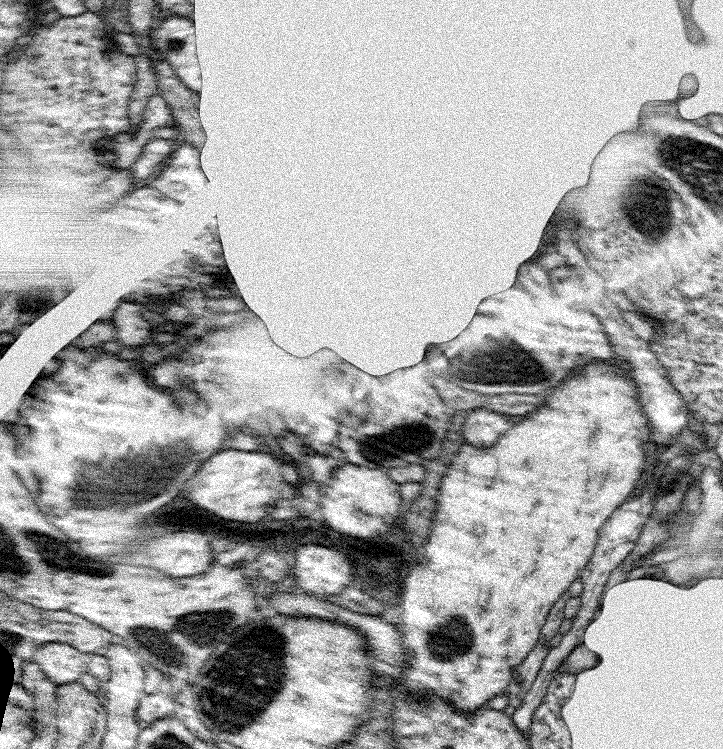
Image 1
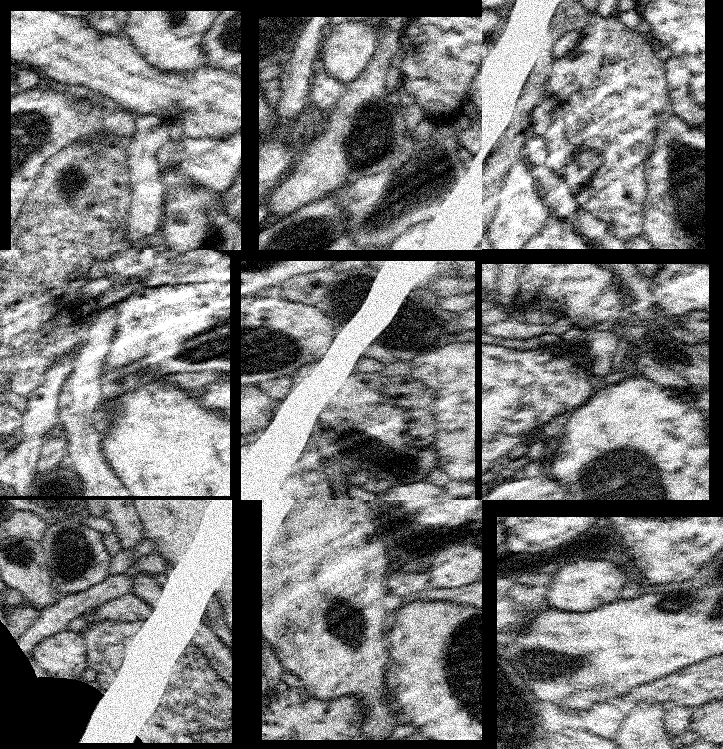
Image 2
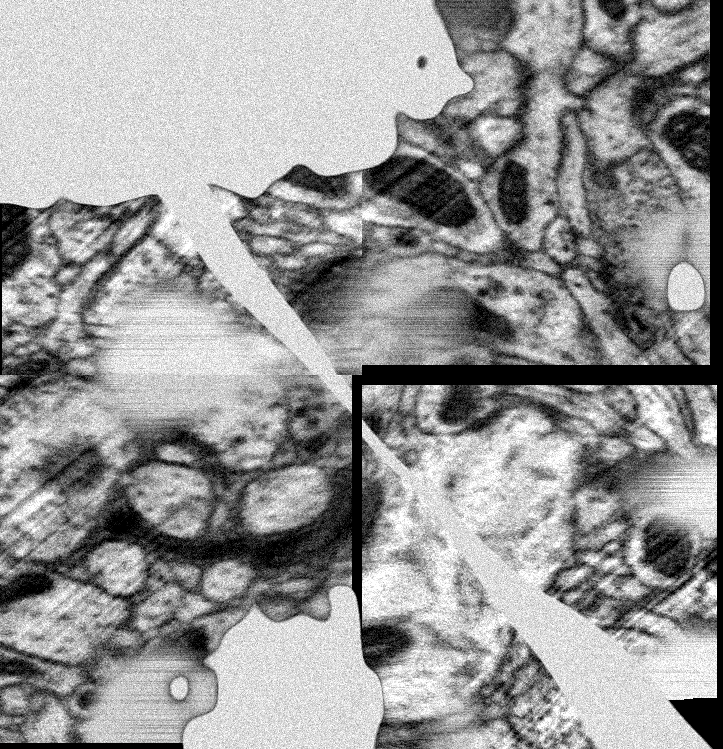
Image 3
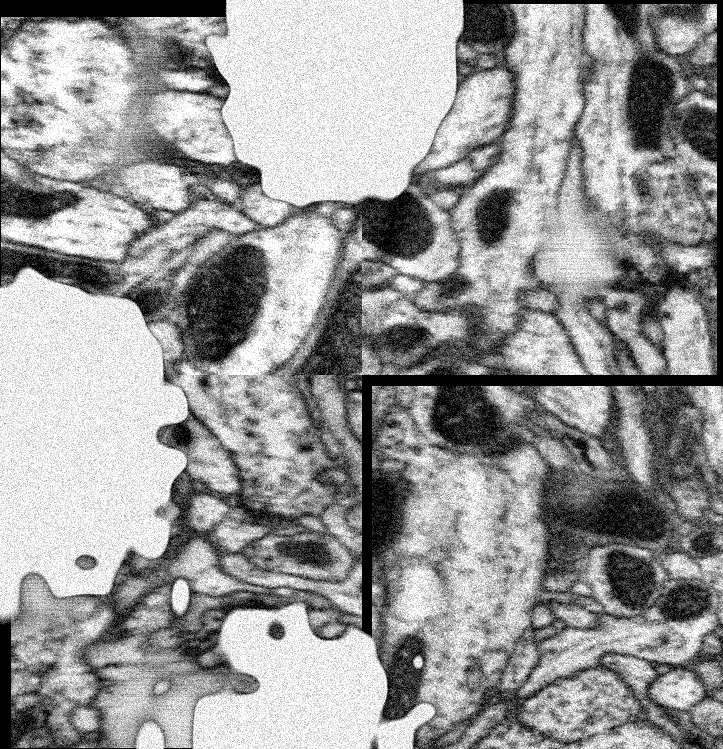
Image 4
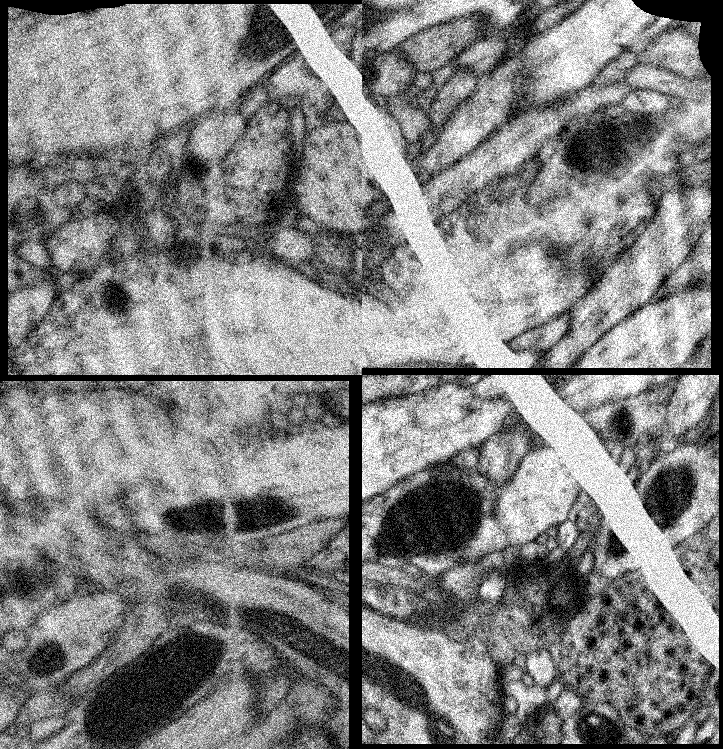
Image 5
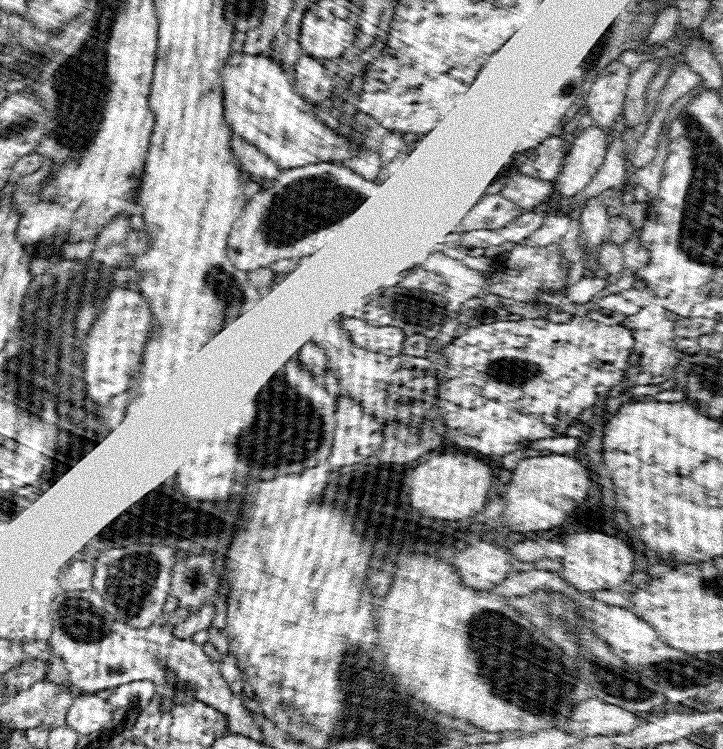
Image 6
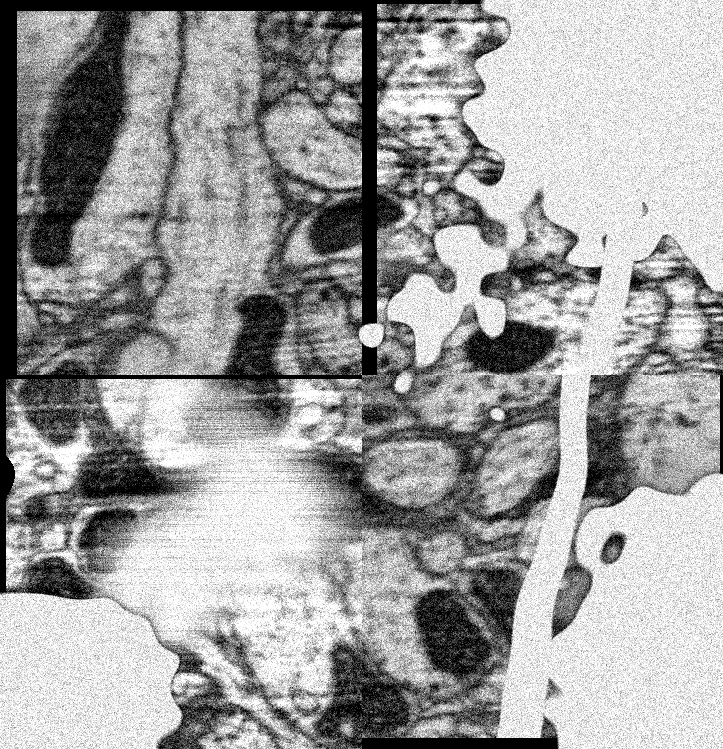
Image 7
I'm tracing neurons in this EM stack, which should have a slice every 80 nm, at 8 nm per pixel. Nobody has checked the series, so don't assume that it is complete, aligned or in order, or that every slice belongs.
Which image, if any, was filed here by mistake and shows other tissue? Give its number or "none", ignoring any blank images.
5

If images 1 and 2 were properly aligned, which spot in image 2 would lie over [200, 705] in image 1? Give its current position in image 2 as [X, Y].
[527, 741]

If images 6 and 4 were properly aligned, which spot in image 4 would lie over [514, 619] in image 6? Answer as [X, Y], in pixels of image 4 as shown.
[230, 250]

